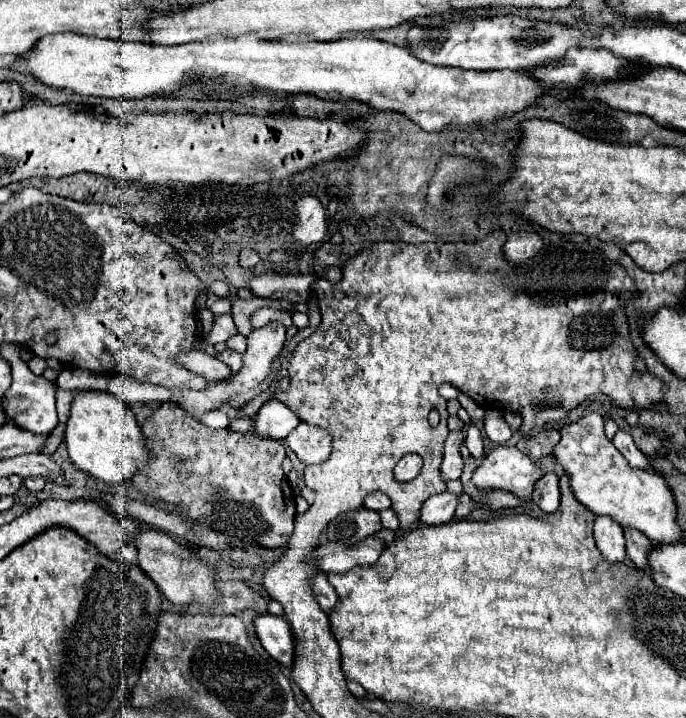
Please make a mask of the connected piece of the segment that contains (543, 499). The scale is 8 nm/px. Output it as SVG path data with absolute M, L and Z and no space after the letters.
M546 473L542 479L538 479L532 501L544 511L544 513L554 513L558 511L560 503L560 491L558 491L558 477L554 473Z

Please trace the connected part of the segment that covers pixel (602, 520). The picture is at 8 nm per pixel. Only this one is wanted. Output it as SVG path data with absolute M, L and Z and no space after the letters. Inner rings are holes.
M604 515L596 517L594 539L596 539L596 547L608 561L622 561L626 557L624 529L614 519Z

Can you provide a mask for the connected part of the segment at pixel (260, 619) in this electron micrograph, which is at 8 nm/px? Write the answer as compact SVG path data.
M258 615L254 619L256 635L262 643L262 647L274 657L278 663L292 667L294 665L294 651L296 651L296 639L292 635L292 627L284 617L272 617L272 615Z

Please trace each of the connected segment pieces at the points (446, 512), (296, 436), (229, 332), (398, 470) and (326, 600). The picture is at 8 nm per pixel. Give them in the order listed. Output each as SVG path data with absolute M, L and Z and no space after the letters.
M438 493L430 497L420 511L420 521L426 525L444 525L454 517L454 511L458 507L458 495L452 493Z
M300 423L284 439L286 445L296 453L296 457L306 465L324 463L332 453L332 437L322 427Z
M223 315L217 318L220 323L213 323L210 335L206 337L208 345L216 345L216 343L224 343L228 341L232 335L236 335L236 325L232 321L232 315Z
M404 455L398 465L394 467L394 477L400 481L400 483L406 483L406 481L412 481L422 469L422 457L418 455Z
M320 571L320 573L318 573L318 579L314 579L314 595L316 595L322 611L328 613L328 615L330 615L330 613L338 607L338 603L340 603L340 597L338 597L336 589L328 583L324 571Z

